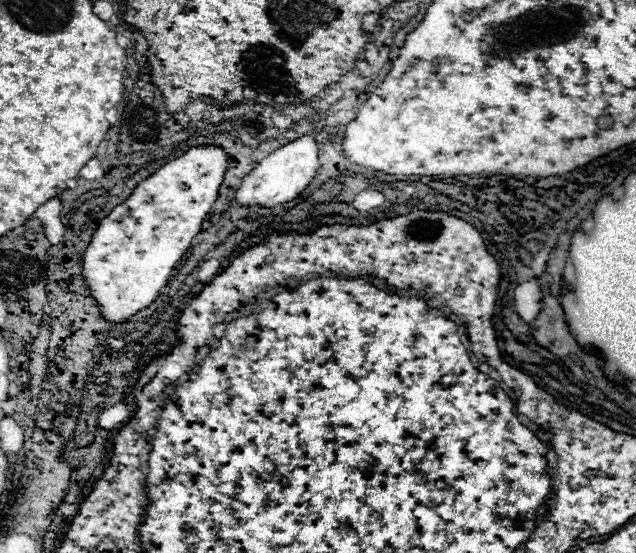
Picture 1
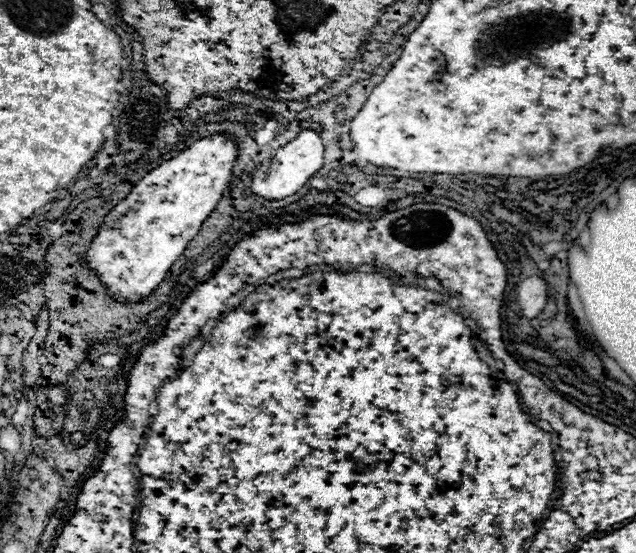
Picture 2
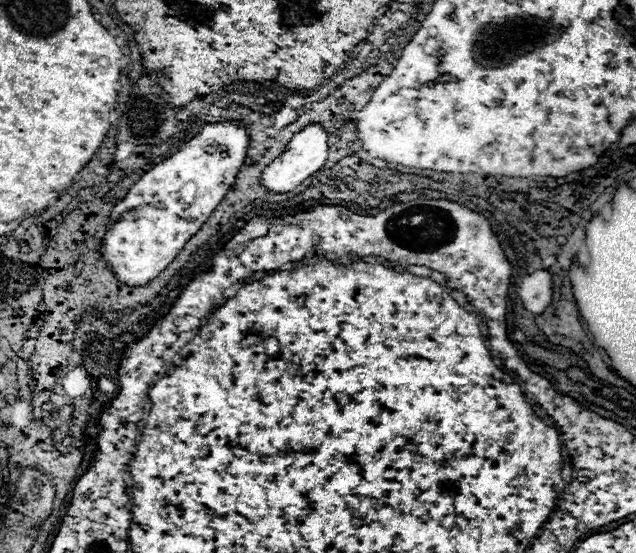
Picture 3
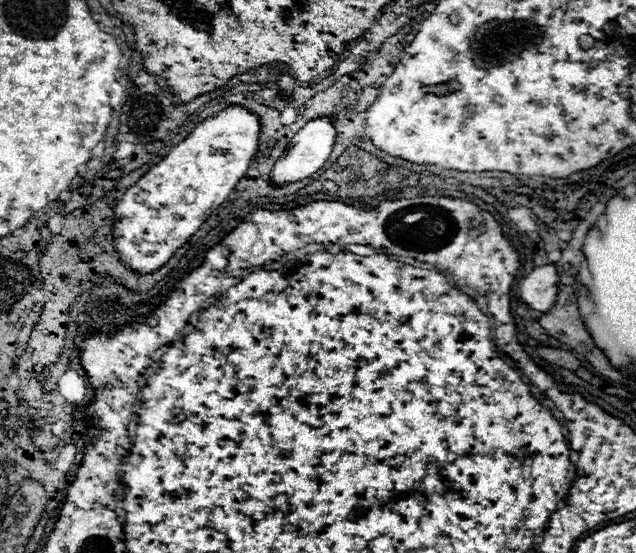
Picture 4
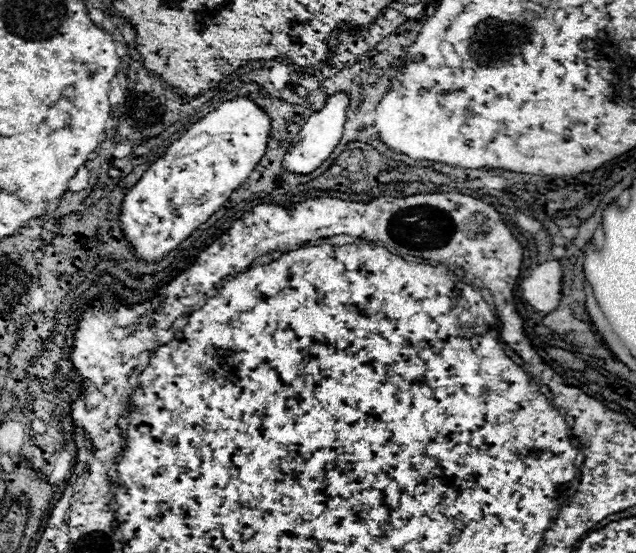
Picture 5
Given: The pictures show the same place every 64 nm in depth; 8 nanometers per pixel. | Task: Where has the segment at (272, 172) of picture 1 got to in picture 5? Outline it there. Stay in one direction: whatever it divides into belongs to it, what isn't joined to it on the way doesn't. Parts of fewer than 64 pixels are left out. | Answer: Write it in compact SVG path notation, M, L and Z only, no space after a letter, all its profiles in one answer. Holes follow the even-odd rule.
M336 94L326 102L326 108L312 114L302 126L302 130L296 134L296 138L292 140L292 146L282 160L282 168L286 168L292 174L310 174L316 168L320 168L322 162L332 154L332 150L340 142L344 120L346 120L346 106L348 106L348 96Z

